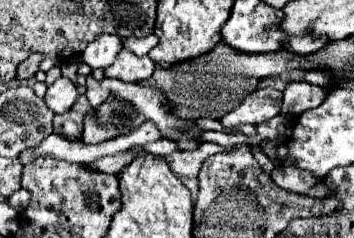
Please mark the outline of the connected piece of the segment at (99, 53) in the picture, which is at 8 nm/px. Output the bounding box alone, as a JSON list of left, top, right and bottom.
[82,35,124,69]

